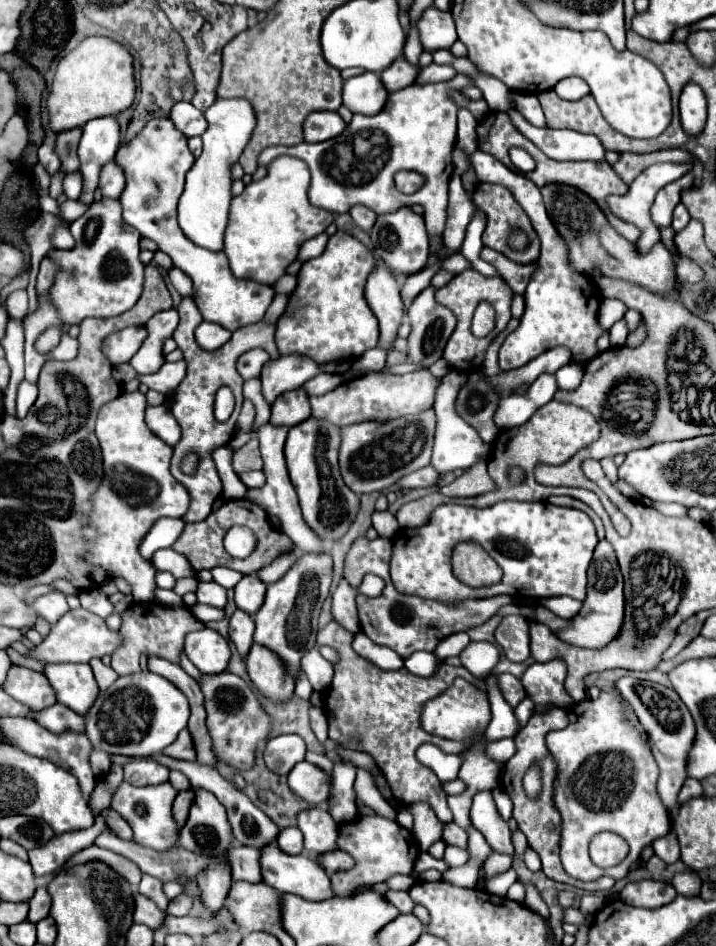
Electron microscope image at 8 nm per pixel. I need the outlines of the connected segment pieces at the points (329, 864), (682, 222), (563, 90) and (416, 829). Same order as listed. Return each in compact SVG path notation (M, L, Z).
M335 851L335 853L325 853L319 859L319 865L323 865L323 869L331 875L335 871L345 871L345 869L351 869L353 867L353 859L349 853L343 853L343 851Z
M679 203L677 207L675 207L675 213L673 213L673 223L671 223L671 227L675 229L675 231L681 231L687 223L689 223L689 213L687 213L687 209L685 209L685 205L683 203Z
M567 77L555 85L555 93L561 99L581 99L589 93L589 87L585 81L581 81L581 77Z
M425 802L411 805L414 822L412 834L417 837L421 851L427 851L435 841L441 839L443 833L443 823L435 817L433 809Z

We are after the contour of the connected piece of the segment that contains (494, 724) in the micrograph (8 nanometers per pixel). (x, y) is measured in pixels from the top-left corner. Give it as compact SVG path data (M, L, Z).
M489 677L487 687L489 687L489 703L491 703L491 721L489 721L487 731L485 731L487 741L497 741L503 737L515 737L519 727L517 727L517 719L513 715L513 709L503 699L493 677Z

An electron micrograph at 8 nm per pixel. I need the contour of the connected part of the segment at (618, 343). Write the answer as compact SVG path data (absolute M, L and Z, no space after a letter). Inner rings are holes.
M617 321L617 323L609 329L609 341L611 341L611 347L623 347L623 345L625 345L625 339L627 339L627 327L625 327L625 321Z

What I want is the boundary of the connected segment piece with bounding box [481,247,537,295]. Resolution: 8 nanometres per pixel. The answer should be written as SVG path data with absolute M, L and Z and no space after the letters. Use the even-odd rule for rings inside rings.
M483 247L483 249L481 249L481 259L487 261L487 263L491 263L491 265L497 269L499 277L501 277L501 279L511 287L511 291L517 293L517 295L523 295L523 291L525 291L525 287L527 287L527 283L529 283L529 277L531 277L531 273L533 273L535 267L537 267L535 263L533 263L533 265L517 265L517 263L509 261L505 255L501 255L501 253L497 253L497 251L489 249L489 247Z

